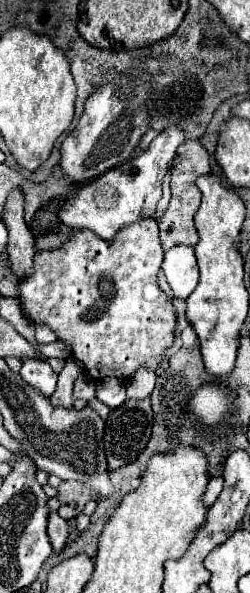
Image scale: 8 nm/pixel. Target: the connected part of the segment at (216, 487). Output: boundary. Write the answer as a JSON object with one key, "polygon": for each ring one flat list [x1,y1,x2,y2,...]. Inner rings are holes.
{"polygon":[[215,477,215,479,209,481,209,485,207,485,205,493,203,493,203,501,205,501,207,507,211,507,211,505,217,501,221,489,223,489,223,479,221,479,221,477]]}

